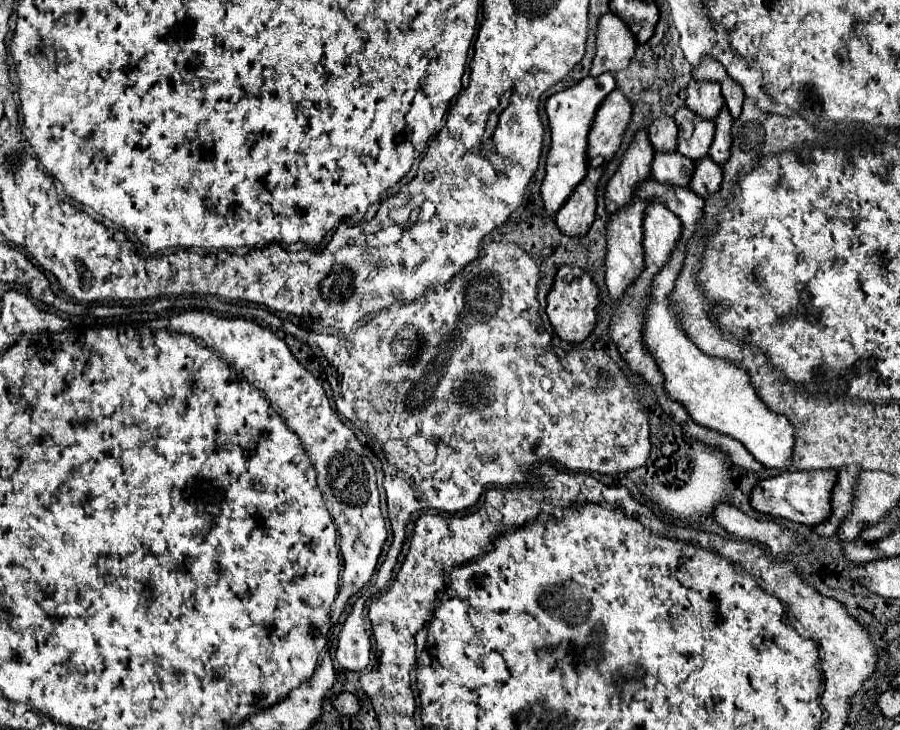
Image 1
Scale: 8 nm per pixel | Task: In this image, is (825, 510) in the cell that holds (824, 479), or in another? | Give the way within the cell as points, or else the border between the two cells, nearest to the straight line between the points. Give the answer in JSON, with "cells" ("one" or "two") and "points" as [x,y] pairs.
{"cells":"one","points":[[815,498]]}

